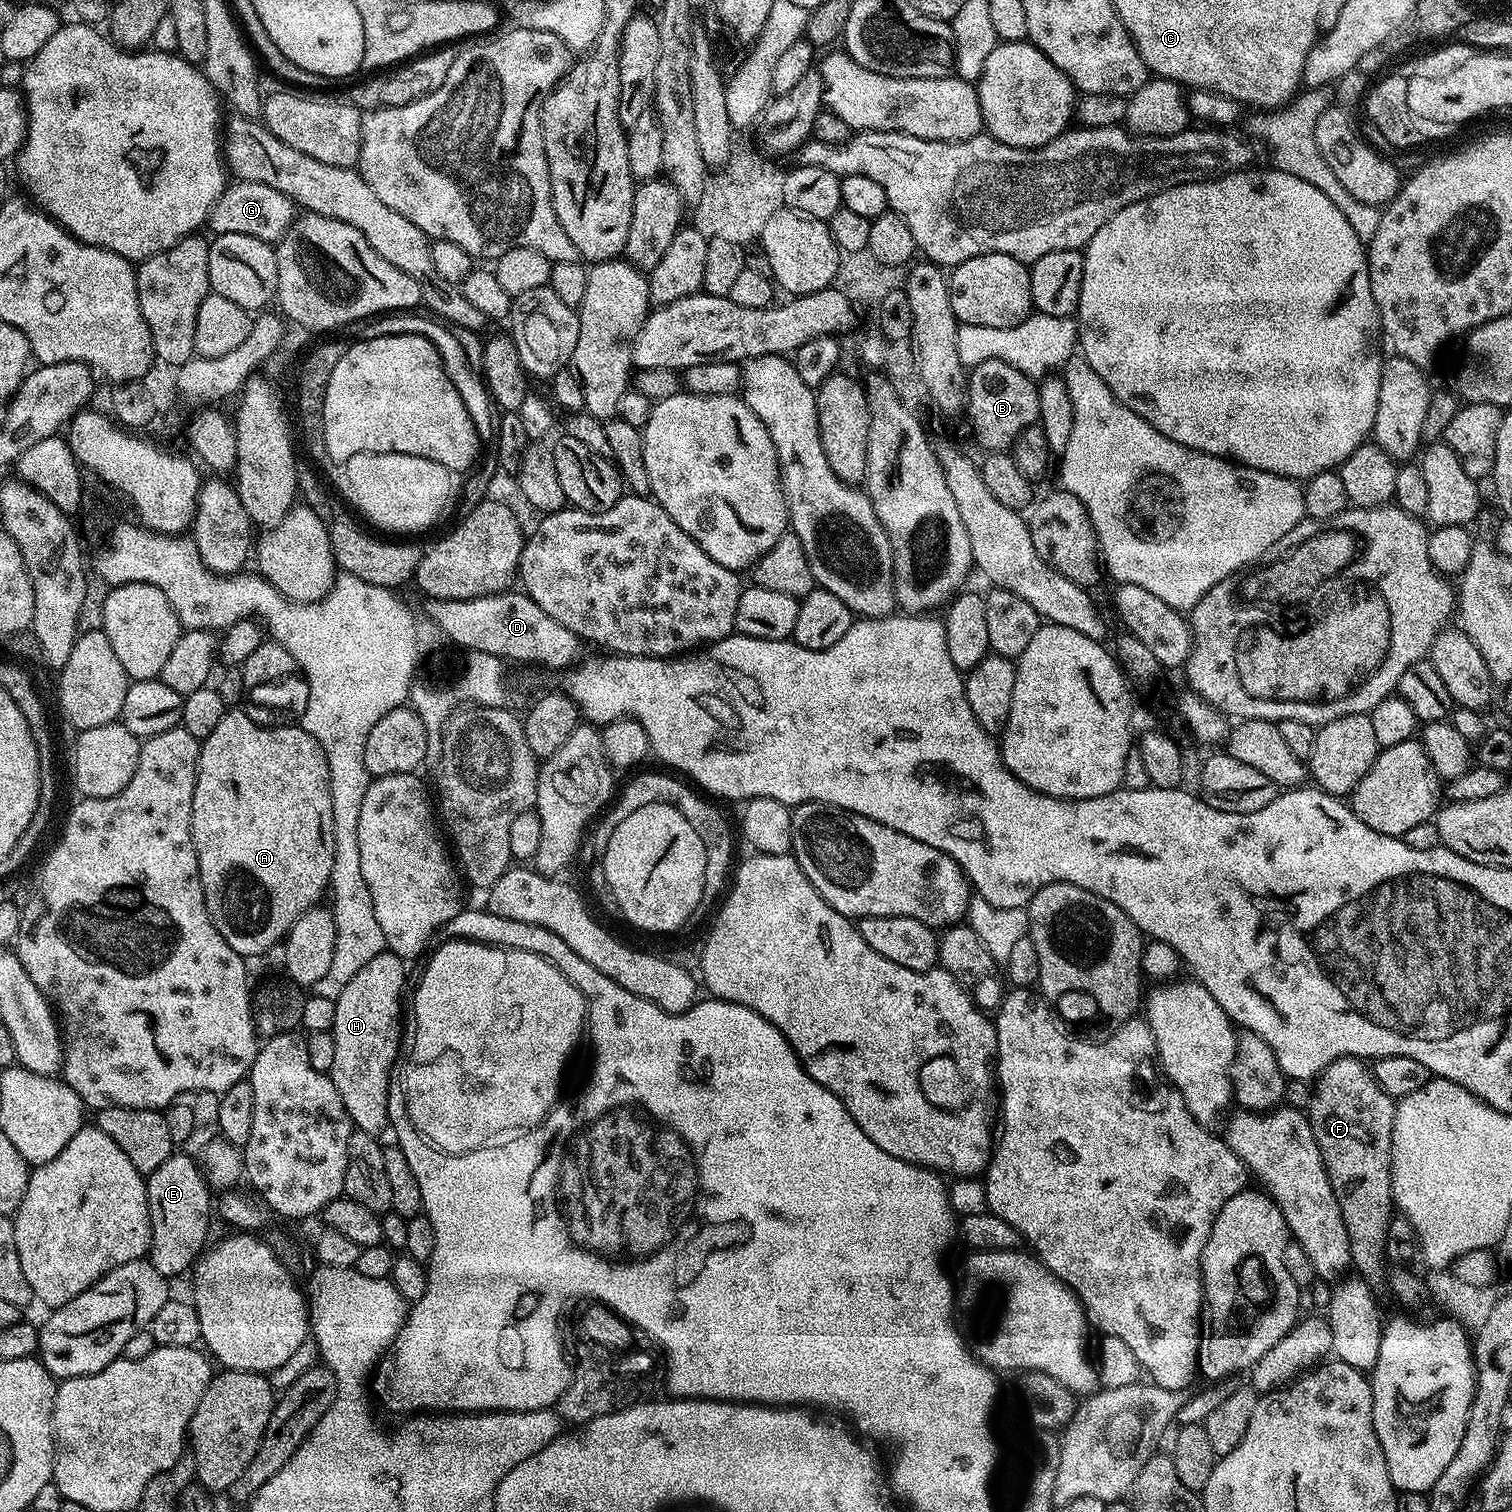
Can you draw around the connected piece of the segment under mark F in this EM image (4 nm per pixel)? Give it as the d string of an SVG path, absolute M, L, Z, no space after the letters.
M1339 1056L1330 1062L1312 1086L1312 1097L1306 1107L1308 1125L1326 1166L1330 1190L1334 1190L1338 1200L1342 1222L1346 1222L1351 1267L1361 1280L1376 1286L1386 1276L1384 1251L1388 1228L1394 1219L1392 1120L1396 1117L1397 1101L1378 1086L1371 1067L1355 1056Z

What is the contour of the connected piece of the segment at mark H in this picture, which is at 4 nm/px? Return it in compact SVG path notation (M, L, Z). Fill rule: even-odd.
M389 951L378 954L378 958L370 958L370 962L366 962L366 966L362 966L362 970L358 970L358 974L354 974L354 978L350 978L350 982L346 982L346 986L342 990L342 994L338 994L336 999L336 1009L334 1010L334 1026L331 1033L334 1038L334 1066L331 1070L332 1081L338 1090L338 1094L342 1098L342 1102L346 1106L346 1110L350 1114L353 1125L359 1131L379 1137L380 1131L387 1129L390 1124L390 1108L388 1112L388 1079L392 1076L392 1063L396 1060L396 1055L400 1052L400 999L404 996L404 964L405 961Z

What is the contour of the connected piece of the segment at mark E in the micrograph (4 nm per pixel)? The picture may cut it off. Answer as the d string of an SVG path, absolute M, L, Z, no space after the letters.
M173 1154L146 1178L148 1209L152 1237L148 1243L147 1259L165 1278L180 1276L201 1259L208 1240L208 1227L214 1220L214 1196L193 1157Z

